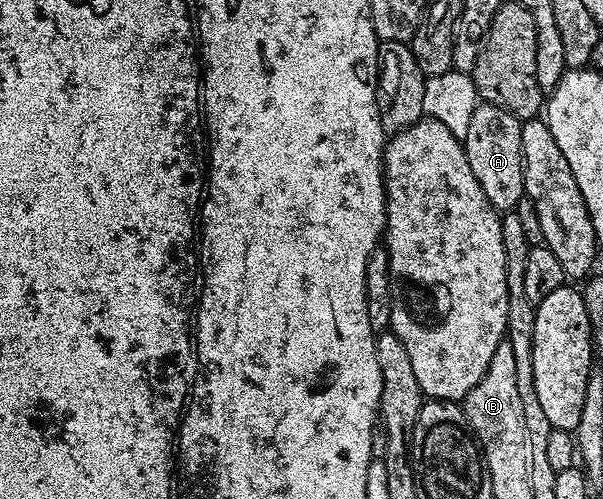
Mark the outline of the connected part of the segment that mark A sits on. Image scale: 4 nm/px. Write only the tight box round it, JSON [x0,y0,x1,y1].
[462,103,523,211]

